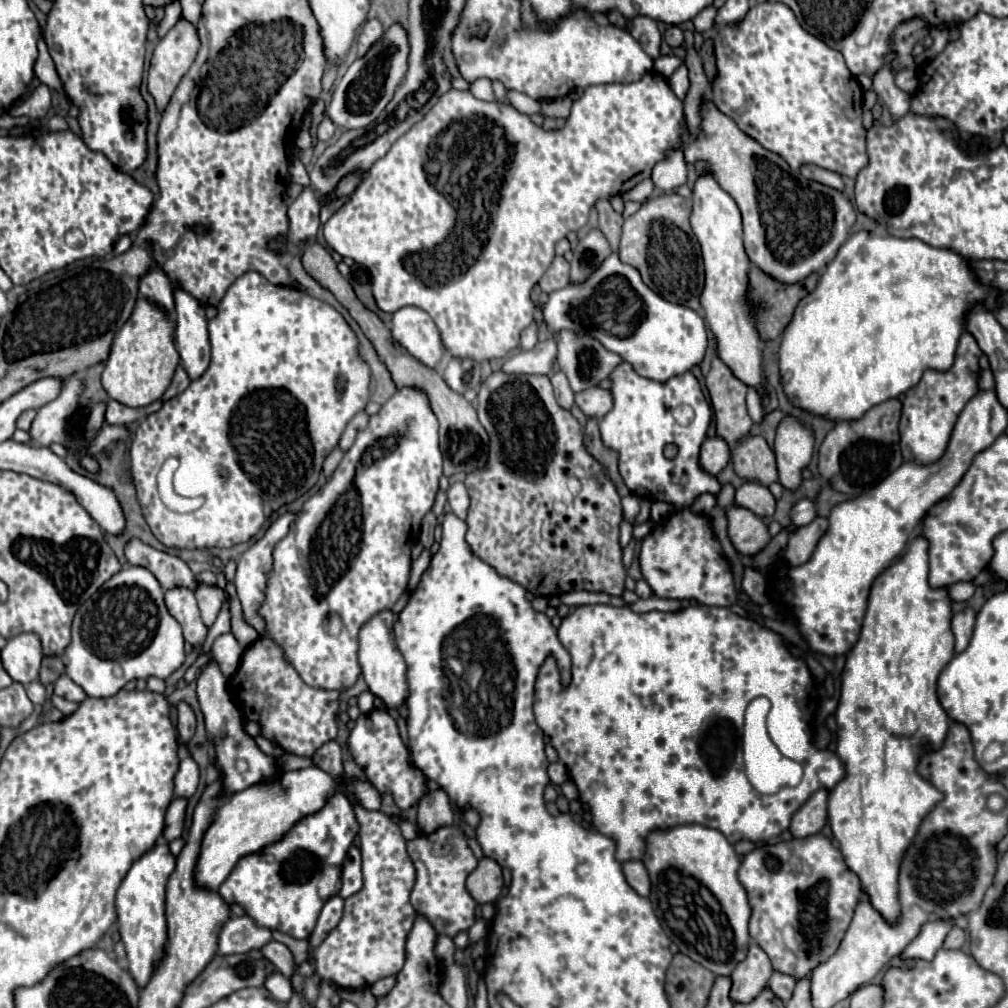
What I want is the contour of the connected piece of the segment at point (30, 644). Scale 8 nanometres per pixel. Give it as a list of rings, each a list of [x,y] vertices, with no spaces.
[[[19,634],[7,640],[5,648],[1,650],[5,672],[13,678],[13,682],[23,686],[37,680],[41,658],[41,644],[35,634]]]

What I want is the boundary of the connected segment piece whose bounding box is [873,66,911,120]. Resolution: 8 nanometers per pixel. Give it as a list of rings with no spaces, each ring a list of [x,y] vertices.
[[[881,66],[875,74],[873,74],[873,90],[879,94],[879,98],[889,106],[893,120],[901,118],[901,114],[907,114],[911,108],[911,100],[907,94],[907,102],[905,102],[905,92],[901,92],[895,84],[895,70],[893,66]]]

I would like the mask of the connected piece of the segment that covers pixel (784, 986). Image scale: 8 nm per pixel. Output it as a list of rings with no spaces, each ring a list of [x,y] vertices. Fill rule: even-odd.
[[[775,972],[775,974],[771,976],[771,980],[769,980],[769,988],[771,988],[771,992],[773,992],[779,1000],[787,1002],[787,1000],[791,998],[793,990],[795,990],[795,980],[789,978],[787,974],[777,974],[777,972]]]

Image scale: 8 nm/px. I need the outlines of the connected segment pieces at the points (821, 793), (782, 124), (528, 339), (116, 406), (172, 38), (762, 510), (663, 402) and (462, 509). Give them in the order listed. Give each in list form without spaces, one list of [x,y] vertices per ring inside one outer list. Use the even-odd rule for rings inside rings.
[[[817,790],[797,814],[793,814],[793,822],[789,832],[793,838],[807,838],[819,834],[827,822],[827,790]]]
[[[765,2],[765,4],[755,4],[747,16],[737,22],[737,24],[729,24],[725,28],[721,28],[713,40],[715,44],[715,60],[717,60],[717,76],[713,78],[711,82],[711,96],[709,100],[717,106],[717,110],[721,110],[723,114],[731,116],[733,122],[739,126],[741,132],[745,132],[749,138],[757,140],[765,150],[769,152],[775,152],[779,154],[793,170],[799,170],[801,166],[805,164],[815,164],[819,168],[825,168],[825,170],[831,170],[831,172],[837,172],[841,176],[847,176],[847,178],[855,178],[859,174],[859,170],[863,170],[867,164],[869,164],[869,158],[867,158],[867,150],[865,150],[865,128],[863,128],[863,90],[857,82],[857,78],[849,72],[849,68],[845,66],[845,60],[843,60],[843,54],[831,46],[827,46],[823,40],[815,38],[813,34],[809,34],[807,30],[801,28],[801,24],[797,22],[793,10],[787,6],[787,4],[781,4],[781,2]]]
[[[533,322],[531,326],[527,326],[521,332],[521,348],[523,350],[531,350],[537,344],[537,340],[539,340],[537,336],[539,336],[539,326],[537,326],[537,322]]]
[[[107,400],[107,408],[105,408],[105,422],[107,424],[129,424],[129,422],[135,422],[151,412],[157,412],[159,408],[163,406],[163,400],[157,400],[141,410],[133,410],[133,408],[127,408],[115,400]]]
[[[179,20],[163,40],[159,40],[157,48],[153,50],[153,56],[151,56],[151,64],[149,64],[149,74],[147,74],[147,90],[149,94],[153,96],[155,100],[155,106],[157,106],[157,112],[163,112],[165,106],[169,104],[179,80],[185,76],[185,72],[189,70],[189,66],[193,64],[195,56],[197,56],[197,50],[199,50],[199,38],[197,38],[197,32],[195,32],[195,26],[185,22],[185,20]]]
[[[745,482],[735,492],[735,506],[751,510],[759,518],[767,518],[767,516],[773,516],[775,512],[775,498],[767,486],[757,482]]]
[[[621,362],[621,366],[613,370],[611,380],[615,404],[611,412],[603,416],[599,430],[605,446],[619,452],[619,472],[627,488],[639,498],[661,500],[673,508],[691,506],[703,494],[717,496],[721,482],[699,464],[699,448],[711,424],[711,406],[707,404],[697,378],[691,372],[685,372],[667,382],[653,382],[639,376],[627,362]],[[683,404],[693,408],[693,420],[687,426],[681,426],[673,416],[675,408]],[[667,444],[679,448],[673,460],[663,456]]]
[[[455,482],[453,486],[449,486],[447,490],[447,502],[453,510],[453,514],[461,520],[467,518],[467,510],[469,510],[469,496],[467,496],[467,488],[463,486],[463,482]]]

